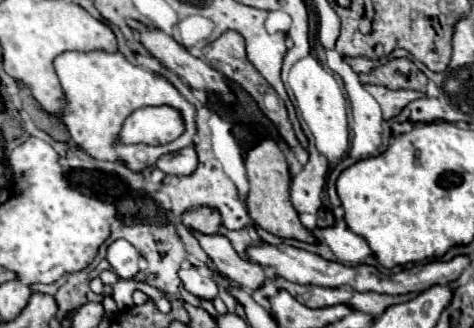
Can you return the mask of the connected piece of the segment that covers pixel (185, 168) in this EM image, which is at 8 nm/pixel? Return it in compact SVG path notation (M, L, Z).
M192 146L172 152L172 154L164 154L156 162L158 170L162 170L164 174L172 174L172 176L188 176L194 172L196 166L198 166L198 156Z

